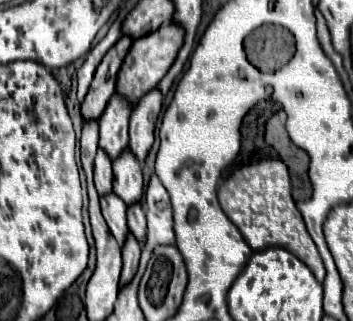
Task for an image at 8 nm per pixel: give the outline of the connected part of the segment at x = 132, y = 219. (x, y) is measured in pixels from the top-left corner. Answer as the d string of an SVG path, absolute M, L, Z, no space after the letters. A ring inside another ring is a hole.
M134 202L134 206L128 206L128 228L130 232L138 238L138 242L144 242L146 236L146 218L144 218L144 210L138 202Z

